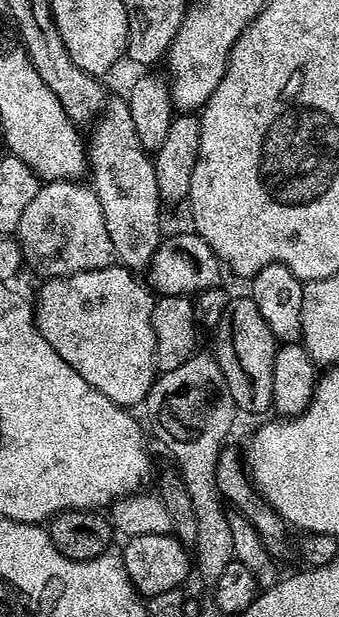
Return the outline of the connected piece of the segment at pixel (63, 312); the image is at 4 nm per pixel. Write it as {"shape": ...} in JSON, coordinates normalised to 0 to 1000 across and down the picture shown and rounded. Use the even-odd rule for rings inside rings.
{"shape":[[[333,429],[218,442],[186,452],[142,452],[118,480],[100,485],[106,530],[147,553],[159,572],[206,592],[289,637],[324,643],[348,658],[398,661],[398,653],[422,655],[448,629],[448,618],[466,606],[460,593],[460,548],[448,532],[448,493],[454,478],[422,457],[398,452],[392,441],[363,429]]]}

